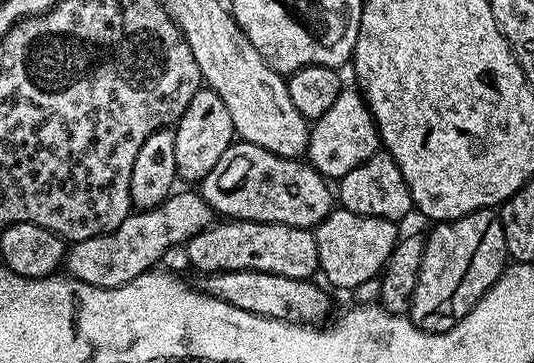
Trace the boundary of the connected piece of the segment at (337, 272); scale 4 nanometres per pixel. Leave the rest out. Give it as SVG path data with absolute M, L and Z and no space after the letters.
M335 207L324 221L313 229L318 251L318 267L321 275L326 275L325 283L334 289L358 288L370 279L373 281L381 273L392 250L398 245L398 228L399 225L393 220L352 214L347 208Z

